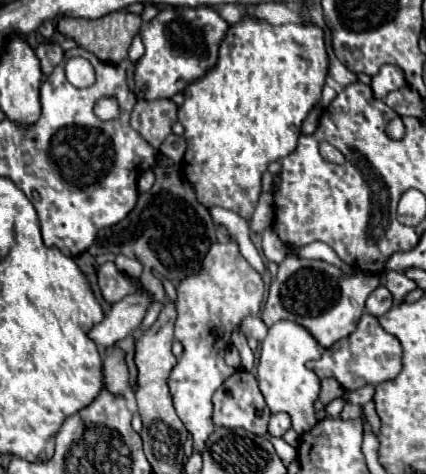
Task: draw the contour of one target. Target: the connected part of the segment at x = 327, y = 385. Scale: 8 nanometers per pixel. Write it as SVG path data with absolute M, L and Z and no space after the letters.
M323 378L321 392L317 398L317 410L323 410L331 400L341 398L341 396L343 396L343 388L339 386L339 382L335 382L335 378Z

